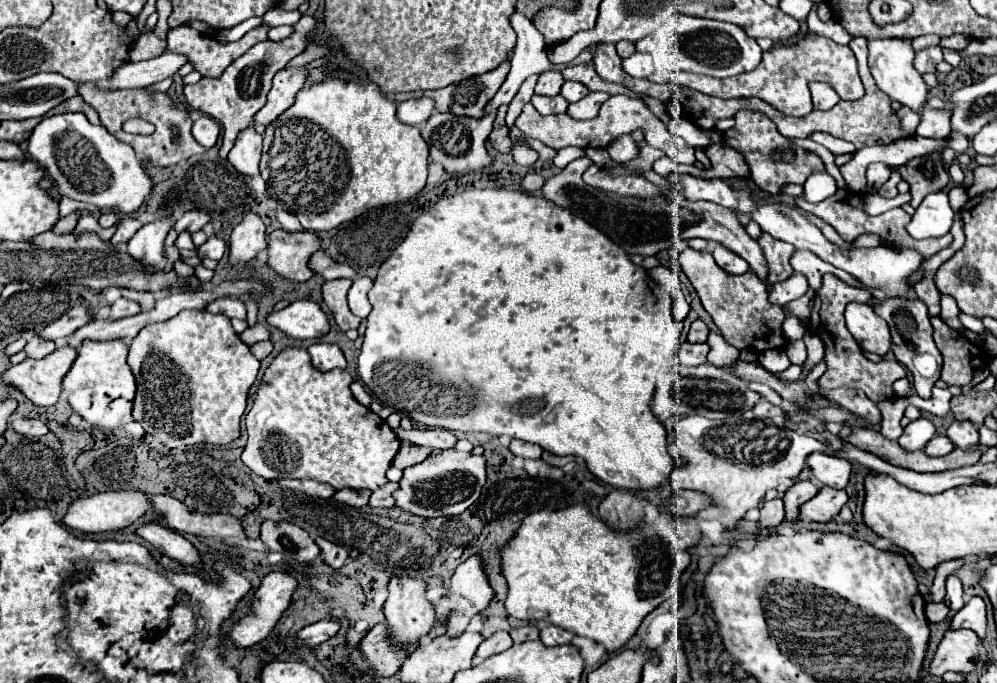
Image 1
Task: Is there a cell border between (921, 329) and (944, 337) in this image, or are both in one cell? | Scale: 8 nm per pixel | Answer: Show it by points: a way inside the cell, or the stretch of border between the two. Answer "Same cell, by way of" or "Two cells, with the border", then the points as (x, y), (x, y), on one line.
Two cells, with the border (930, 317), (933, 327), (933, 338), (943, 357), (940, 379)

